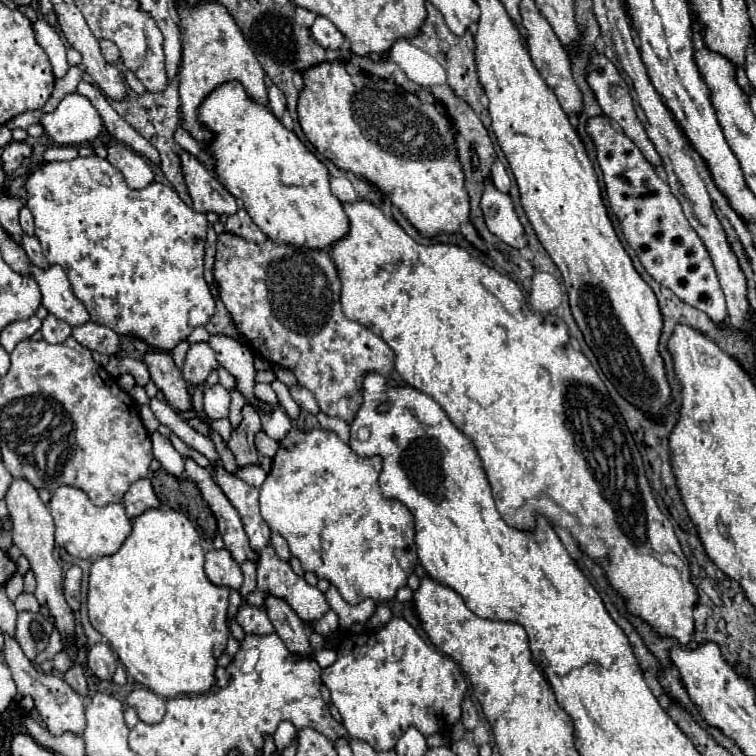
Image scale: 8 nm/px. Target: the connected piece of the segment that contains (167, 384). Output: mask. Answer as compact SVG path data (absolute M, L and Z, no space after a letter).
M150 352L144 356L144 364L150 370L152 382L162 390L164 398L168 400L168 404L172 408L176 408L180 412L192 410L192 396L170 354Z

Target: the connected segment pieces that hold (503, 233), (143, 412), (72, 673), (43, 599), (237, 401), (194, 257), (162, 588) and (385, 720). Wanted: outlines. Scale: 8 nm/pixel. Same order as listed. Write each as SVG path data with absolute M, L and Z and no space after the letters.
M486 182L486 190L480 206L484 212L484 222L492 234L496 234L502 242L506 242L512 248L526 246L524 228L514 212L508 194L502 194L492 182Z
M148 404L139 406L139 416L150 435L158 429L160 423L154 416Z
M74 662L74 666L64 674L64 680L70 684L70 688L74 692L78 692L82 698L88 696L88 676L86 676L86 670Z
M22 478L12 480L10 490L6 494L6 502L8 502L10 518L14 518L12 540L22 550L22 554L30 560L30 568L36 574L38 586L34 590L34 596L38 598L38 602L42 606L48 606L50 614L54 616L54 626L62 636L64 650L68 650L68 646L76 644L76 622L74 622L74 612L66 604L66 598L62 592L62 568L58 566L58 562L54 558L54 520L52 520L52 514L50 514L48 506L42 504L42 500L38 498L38 490L34 490L34 486L30 486L30 482L26 482Z
M232 390L232 406L230 406L230 422L232 422L232 428L238 426L238 410L242 410L242 406L246 404L248 400L242 398L242 394L238 394L238 390Z
M90 156L90 158L74 158L70 162L48 162L46 166L42 166L40 170L36 170L28 182L26 182L26 190L28 190L28 202L26 206L30 206L34 220L36 220L36 236L42 244L42 252L46 256L46 260L50 264L60 264L70 280L72 292L74 296L86 306L90 320L100 324L100 326L108 326L118 334L138 334L138 338L146 338L146 342L150 342L150 346L156 346L160 350L174 350L174 346L184 340L186 336L190 336L190 332L196 326L206 326L208 320L214 316L214 296L210 294L210 288L202 276L202 258L204 258L204 242L206 242L206 214L194 212L192 208L188 208L182 198L176 194L174 188L166 186L166 184L150 184L142 190L130 190L122 178L122 174L104 158L98 156Z
M146 510L132 522L132 534L112 556L92 562L88 580L88 614L92 626L108 638L118 660L142 686L164 698L178 694L204 694L216 686L218 656L224 654L230 638L226 624L230 588L212 584L204 574L202 540L194 524L176 510Z
M392 618L378 632L346 638L338 648L338 660L322 670L322 680L330 690L332 704L338 708L348 734L368 742L374 750L392 750L410 726L418 726L424 736L454 726L460 720L460 706L466 692L466 682L458 664L430 648L404 618Z

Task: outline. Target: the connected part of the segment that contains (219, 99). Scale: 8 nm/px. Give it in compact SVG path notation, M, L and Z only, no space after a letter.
M226 82L206 96L198 120L214 132L212 144L204 148L216 156L218 180L244 202L250 218L270 240L330 250L348 234L350 222L342 202L330 192L326 166L266 106L250 100L240 82Z

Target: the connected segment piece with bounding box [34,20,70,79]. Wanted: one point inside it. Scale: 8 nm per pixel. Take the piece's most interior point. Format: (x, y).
(46, 36)

